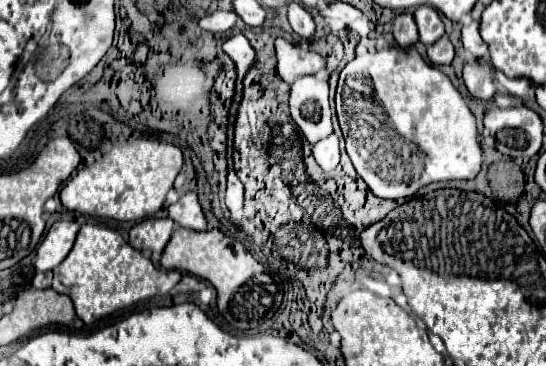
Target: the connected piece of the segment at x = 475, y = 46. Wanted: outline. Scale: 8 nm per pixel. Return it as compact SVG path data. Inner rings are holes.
M471 21L463 27L463 45L473 57L483 57L487 55L487 43L483 43L483 37L479 33L479 21Z

